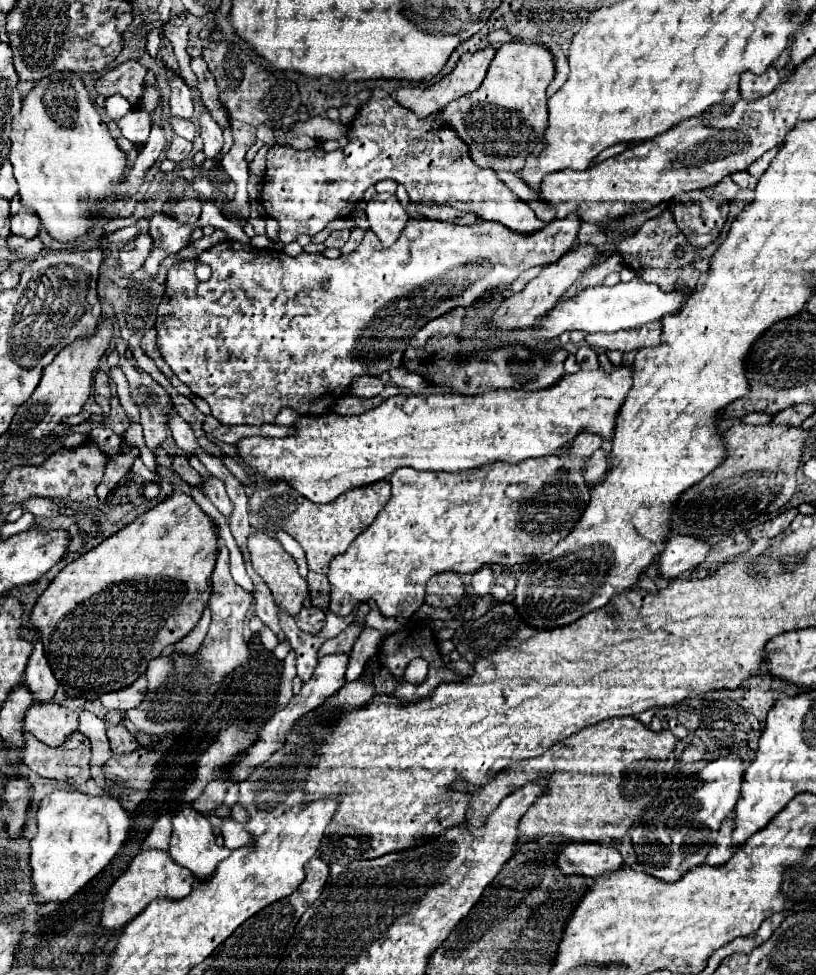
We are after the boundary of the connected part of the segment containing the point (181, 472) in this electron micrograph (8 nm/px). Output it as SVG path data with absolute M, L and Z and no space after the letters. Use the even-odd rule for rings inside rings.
M170 456L170 462L172 462L172 470L182 478L186 480L188 484L198 484L198 472L188 464L188 458L186 456Z

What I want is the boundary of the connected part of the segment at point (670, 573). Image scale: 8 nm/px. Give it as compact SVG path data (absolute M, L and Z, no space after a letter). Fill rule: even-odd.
M672 536L664 542L664 552L660 554L660 578L674 580L684 572L690 572L704 562L708 548L708 544L694 536Z

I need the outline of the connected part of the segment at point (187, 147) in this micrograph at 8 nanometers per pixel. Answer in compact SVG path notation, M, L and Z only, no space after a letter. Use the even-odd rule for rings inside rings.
M172 136L172 142L166 150L166 156L172 160L172 162L182 162L192 150L192 142L180 138L180 136Z

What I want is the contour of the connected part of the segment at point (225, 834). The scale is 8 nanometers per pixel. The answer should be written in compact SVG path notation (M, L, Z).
M226 818L226 824L222 826L222 840L226 848L240 848L242 844L250 844L250 832L246 832L244 824L234 822L232 818Z

